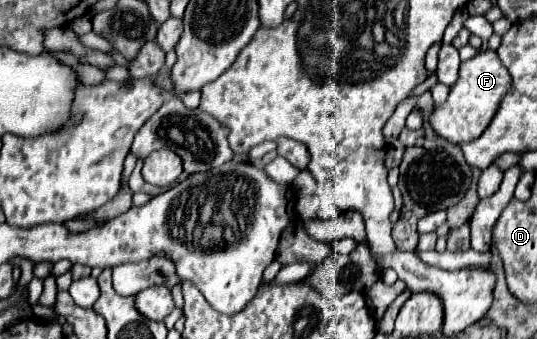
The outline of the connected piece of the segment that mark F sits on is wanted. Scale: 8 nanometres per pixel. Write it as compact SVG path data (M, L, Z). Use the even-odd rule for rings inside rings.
M491 48L479 50L473 58L465 60L461 64L459 80L451 88L449 98L445 100L445 104L435 106L435 112L429 118L431 126L439 136L447 138L453 144L459 144L465 140L475 140L489 126L489 122L497 114L501 100L511 90L513 90L513 78L509 74L509 70L501 64L497 52Z

